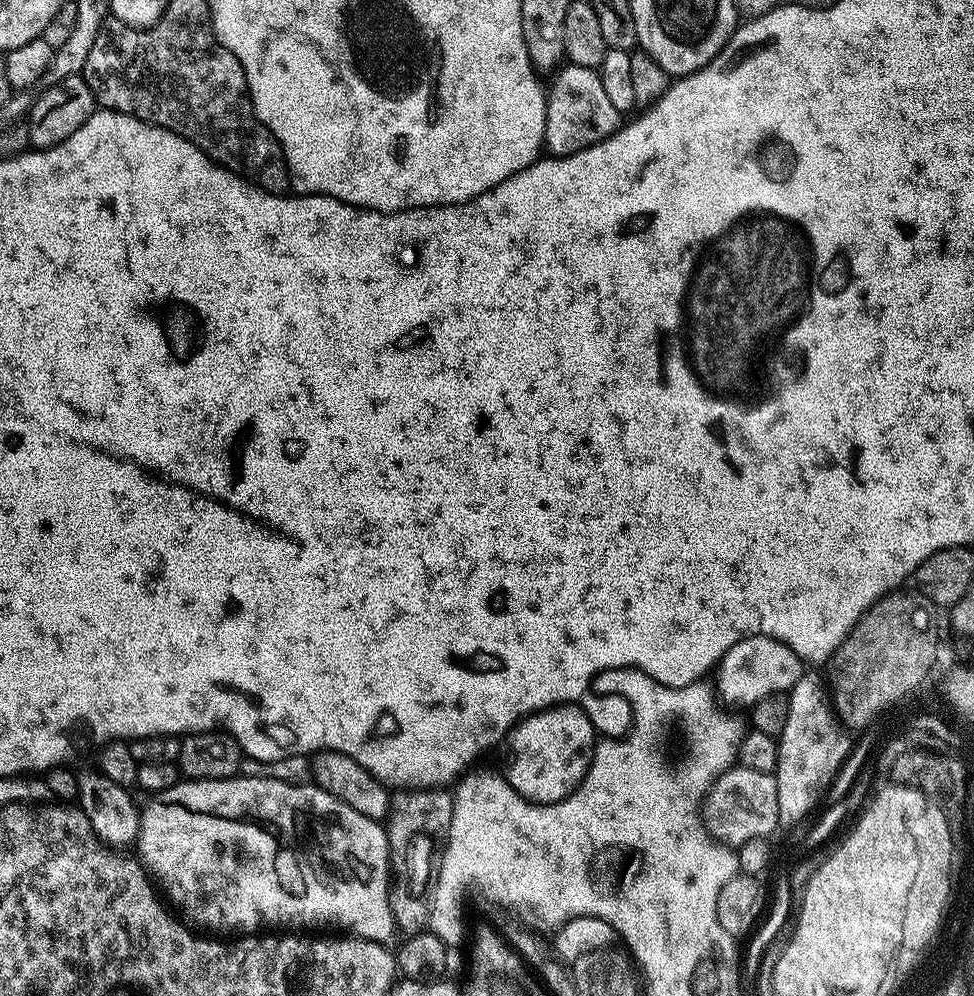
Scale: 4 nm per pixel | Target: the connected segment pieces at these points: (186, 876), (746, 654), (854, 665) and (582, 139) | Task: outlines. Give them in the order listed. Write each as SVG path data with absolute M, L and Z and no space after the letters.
M237 774L230 778L218 778L217 780L184 778L181 779L180 783L155 793L149 799L152 801L145 808L142 808L140 835L134 841L134 848L137 848L135 851L138 853L140 863L157 881L160 879L164 883L164 888L168 891L169 896L167 899L177 909L180 907L185 912L183 915L193 925L201 924L204 928L213 928L216 931L213 933L216 934L252 934L257 930L264 929L324 930L327 924L337 924L341 928L339 930L341 933L351 934L361 940L387 941L386 938L392 928L394 904L390 899L390 884L388 888L390 849L385 825L381 821L366 818L366 814L358 814L358 810L350 810L350 806L346 806L346 802L338 802L338 798L326 794L326 790L316 787L311 782L289 784L269 774L263 774L263 776L244 775Z
M747 636L740 640L718 662L720 688L732 704L751 706L775 692L791 693L792 687L804 677L806 665L781 640L769 636Z
M897 590L883 596L856 623L854 630L850 630L846 642L842 642L842 646L838 646L838 650L826 665L826 671L828 671L828 676L826 672L826 684L830 689L831 703L834 705L836 714L840 717L841 723L849 730L867 729L876 709L892 700L893 696L905 692L907 687L916 682L919 671L927 668L929 660L932 660L932 617L938 612L937 605L918 590L904 591Z
M569 63L561 67L551 80L552 89L546 92L544 105L544 143L553 157L569 156L600 144L621 127L622 114L610 103L597 69Z

